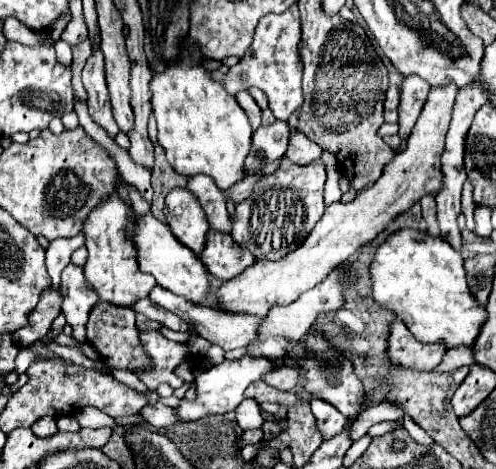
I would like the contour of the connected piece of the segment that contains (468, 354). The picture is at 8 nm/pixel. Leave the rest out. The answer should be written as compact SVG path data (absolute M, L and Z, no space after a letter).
M451 348L435 370L437 372L453 372L461 366L471 366L473 362L475 362L473 360L473 348Z

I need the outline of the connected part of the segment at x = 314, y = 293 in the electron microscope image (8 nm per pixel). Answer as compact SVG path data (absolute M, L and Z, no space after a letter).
M333 270L321 284L317 284L317 288L301 294L293 304L289 306L283 306L283 308L271 308L269 314L265 316L261 328L259 328L259 342L249 346L247 352L251 356L265 356L265 358L271 358L271 360L279 360L279 358L285 358L285 344L287 340L301 340L311 324L315 322L315 318L321 314L321 312L329 312L329 310L337 310L343 306L343 286L341 286L341 278L343 274Z

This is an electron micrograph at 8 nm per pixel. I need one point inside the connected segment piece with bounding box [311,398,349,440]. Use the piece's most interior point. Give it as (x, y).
(330, 421)

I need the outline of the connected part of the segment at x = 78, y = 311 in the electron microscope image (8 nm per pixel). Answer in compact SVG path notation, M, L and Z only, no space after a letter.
M67 264L61 274L61 294L63 294L63 312L67 316L67 322L73 326L73 338L85 342L85 322L89 316L89 310L99 302L99 296L87 288L87 278L83 276L83 268L75 264Z

